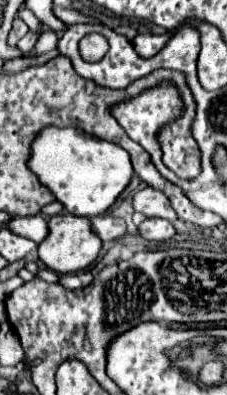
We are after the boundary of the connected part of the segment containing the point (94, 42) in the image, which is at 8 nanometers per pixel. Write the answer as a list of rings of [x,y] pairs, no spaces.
[[[98,33],[86,35],[79,43],[80,55],[88,62],[101,60],[108,50],[108,41]]]

